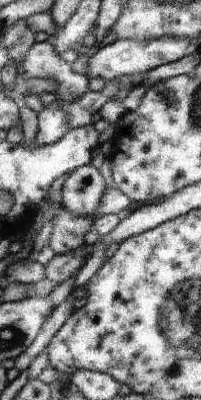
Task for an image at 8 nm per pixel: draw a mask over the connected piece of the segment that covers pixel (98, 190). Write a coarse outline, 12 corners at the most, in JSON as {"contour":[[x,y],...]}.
{"contour":[[88,163],[70,172],[62,204],[92,216],[105,194],[104,178]]}

